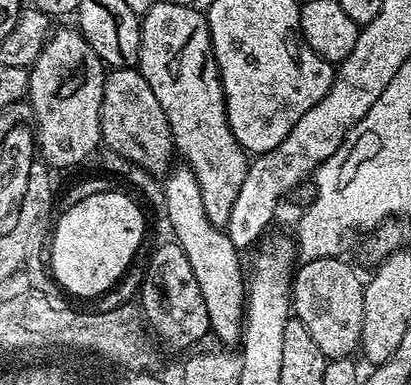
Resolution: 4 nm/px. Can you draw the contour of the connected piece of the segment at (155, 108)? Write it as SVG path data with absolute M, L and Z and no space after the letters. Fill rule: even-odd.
M138 68L111 69L106 74L101 99L101 141L111 152L121 155L146 173L163 175L172 168L171 128L165 119L165 111L161 111L161 103L157 103L157 95L153 95Z

